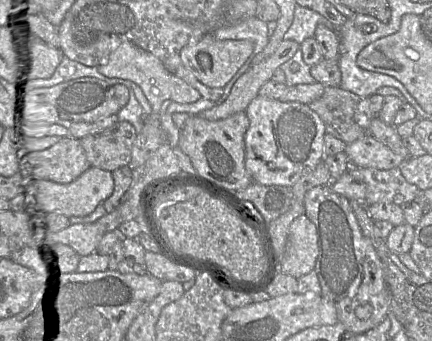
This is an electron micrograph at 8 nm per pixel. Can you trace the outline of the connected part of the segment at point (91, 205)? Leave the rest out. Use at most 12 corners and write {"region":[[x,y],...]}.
{"region":[[90,167],[66,185],[37,183],[32,210],[84,217],[111,196],[112,173]]}

